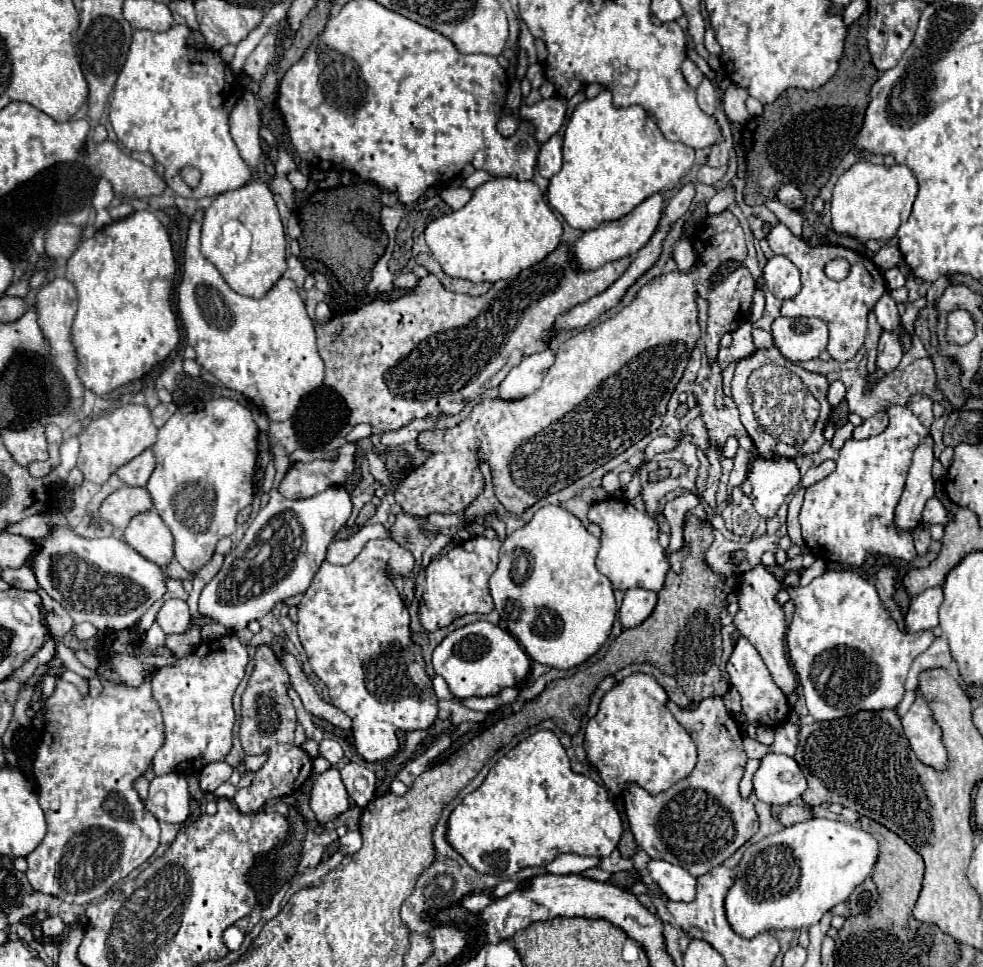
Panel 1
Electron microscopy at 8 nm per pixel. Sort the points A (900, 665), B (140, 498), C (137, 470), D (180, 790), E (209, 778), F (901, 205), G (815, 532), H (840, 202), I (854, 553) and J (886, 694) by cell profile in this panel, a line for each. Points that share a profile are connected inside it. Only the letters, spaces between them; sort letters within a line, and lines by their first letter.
A J
B
C
D
E
F H
G I

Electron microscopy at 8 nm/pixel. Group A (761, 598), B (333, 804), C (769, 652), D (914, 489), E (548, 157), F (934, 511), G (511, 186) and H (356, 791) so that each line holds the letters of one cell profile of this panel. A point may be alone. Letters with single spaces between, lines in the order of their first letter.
A C
B
D
E
F
G
H

